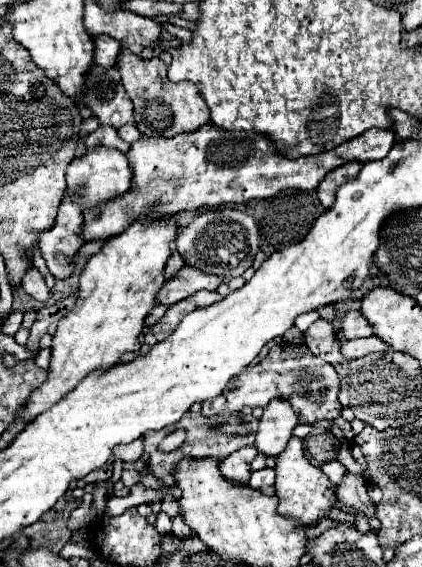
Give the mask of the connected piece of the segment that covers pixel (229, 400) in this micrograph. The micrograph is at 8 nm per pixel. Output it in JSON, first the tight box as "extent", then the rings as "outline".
{"extent":[202,343,340,425],"outline":[[[302,343],[302,345],[274,345],[266,359],[262,359],[258,365],[250,367],[248,373],[240,373],[228,389],[224,389],[222,395],[204,401],[202,403],[202,415],[212,417],[218,413],[234,413],[242,407],[264,407],[272,397],[284,397],[292,399],[292,407],[298,413],[300,421],[308,421],[312,425],[318,419],[336,419],[340,413],[338,403],[338,375],[334,367],[316,355]]]}

